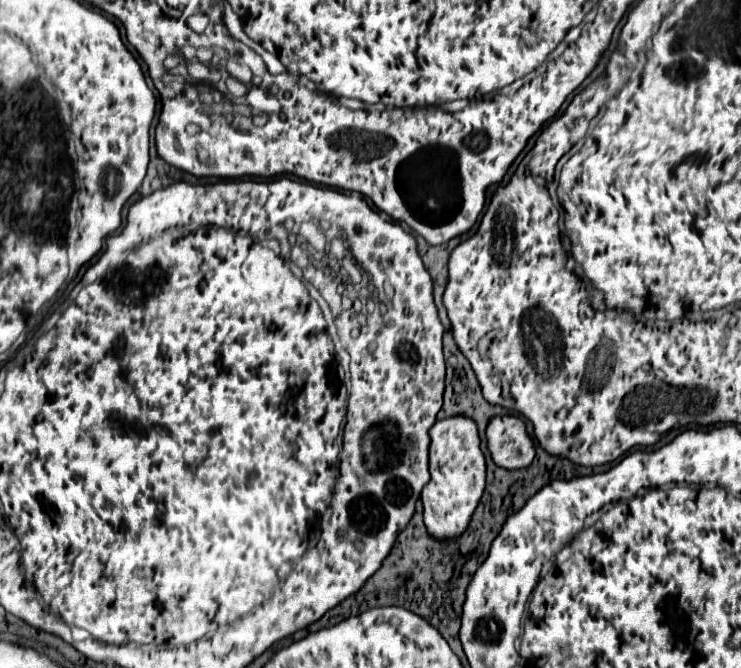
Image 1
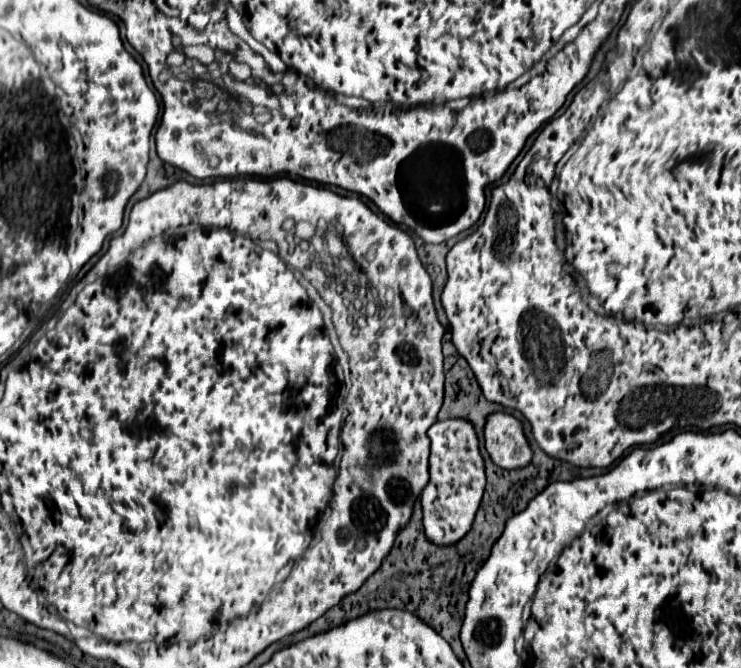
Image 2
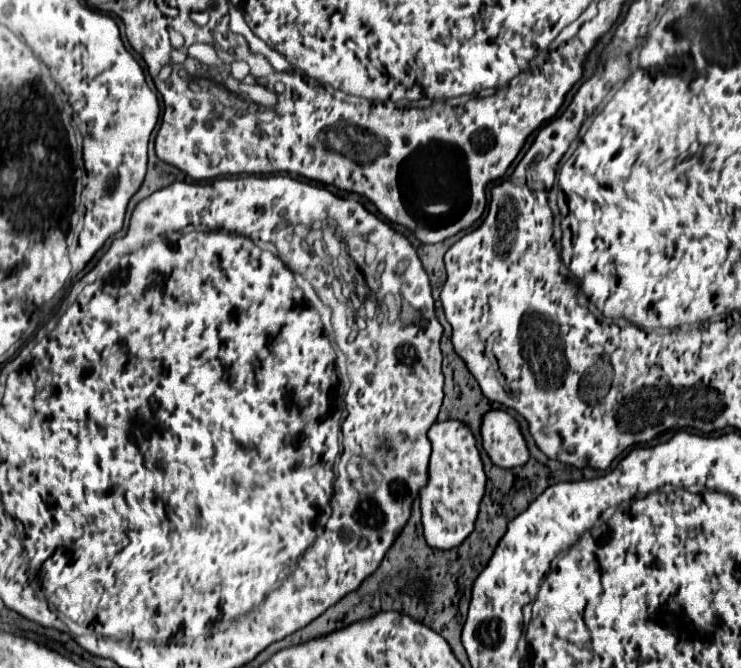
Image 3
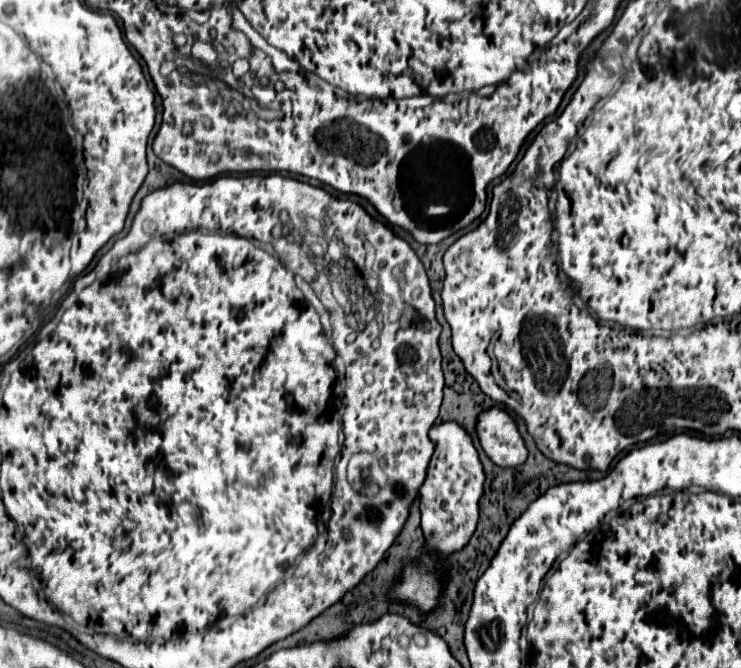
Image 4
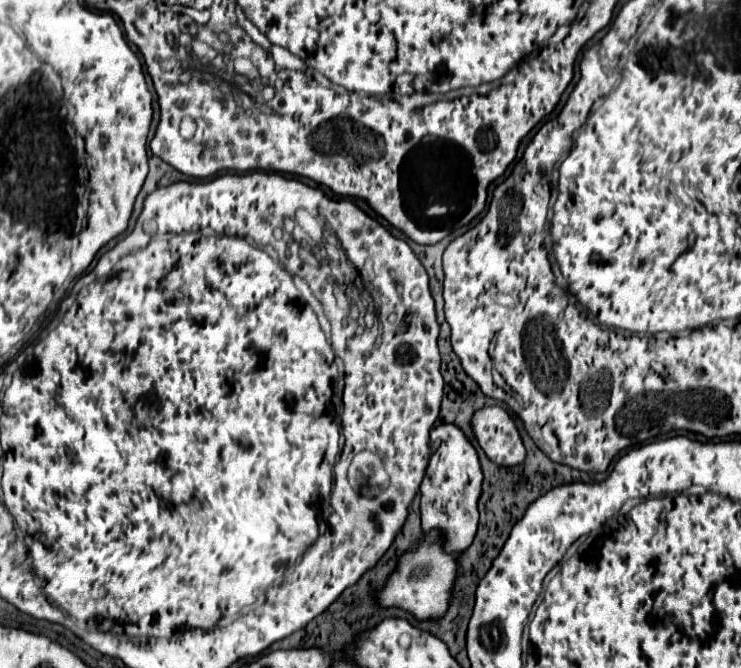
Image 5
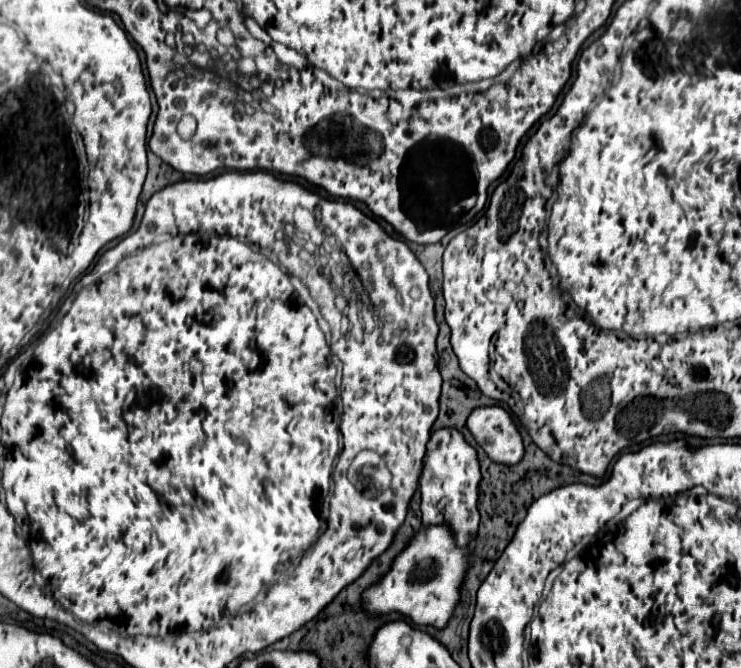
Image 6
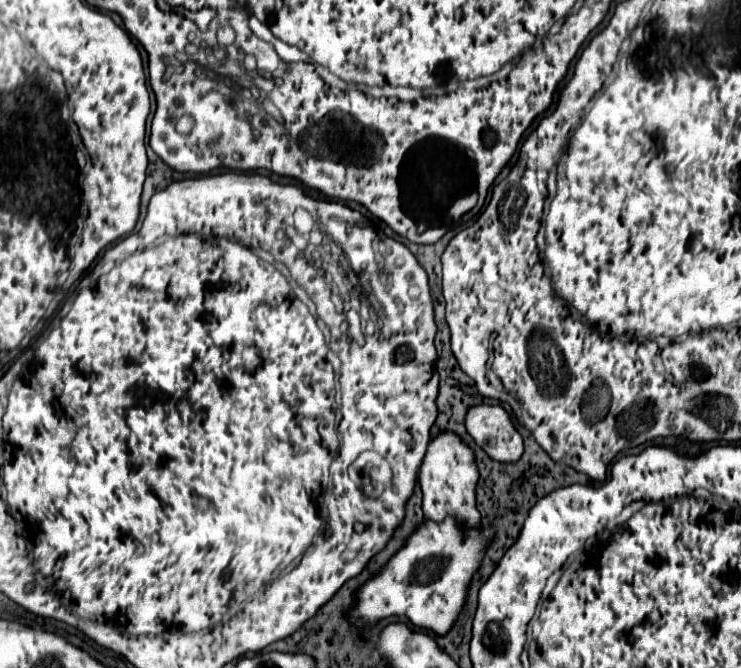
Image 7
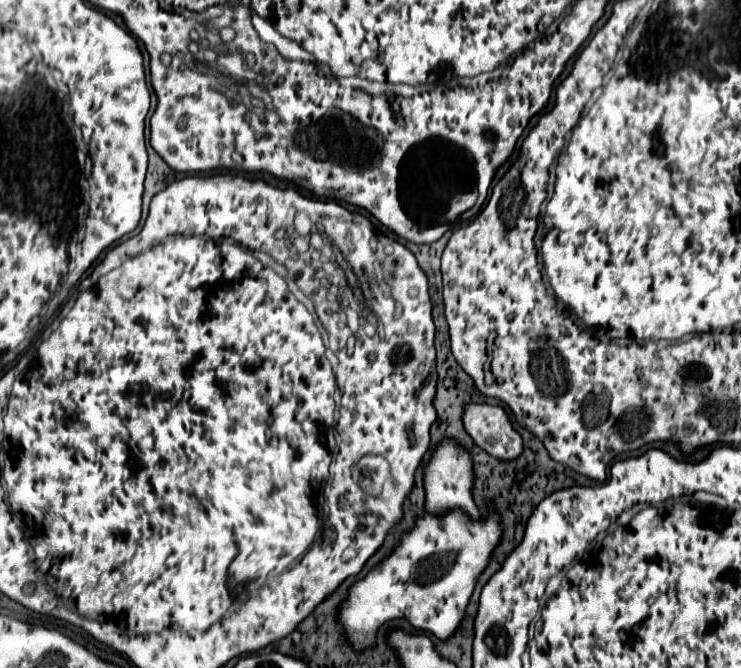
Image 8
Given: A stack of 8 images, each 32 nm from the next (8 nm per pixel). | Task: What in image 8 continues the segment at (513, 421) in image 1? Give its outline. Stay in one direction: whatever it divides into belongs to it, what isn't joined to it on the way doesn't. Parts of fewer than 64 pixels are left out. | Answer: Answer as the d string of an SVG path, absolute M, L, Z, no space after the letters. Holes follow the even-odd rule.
M466 404L462 422L472 440L500 460L512 460L522 452L522 438L512 428L504 408L490 404Z

